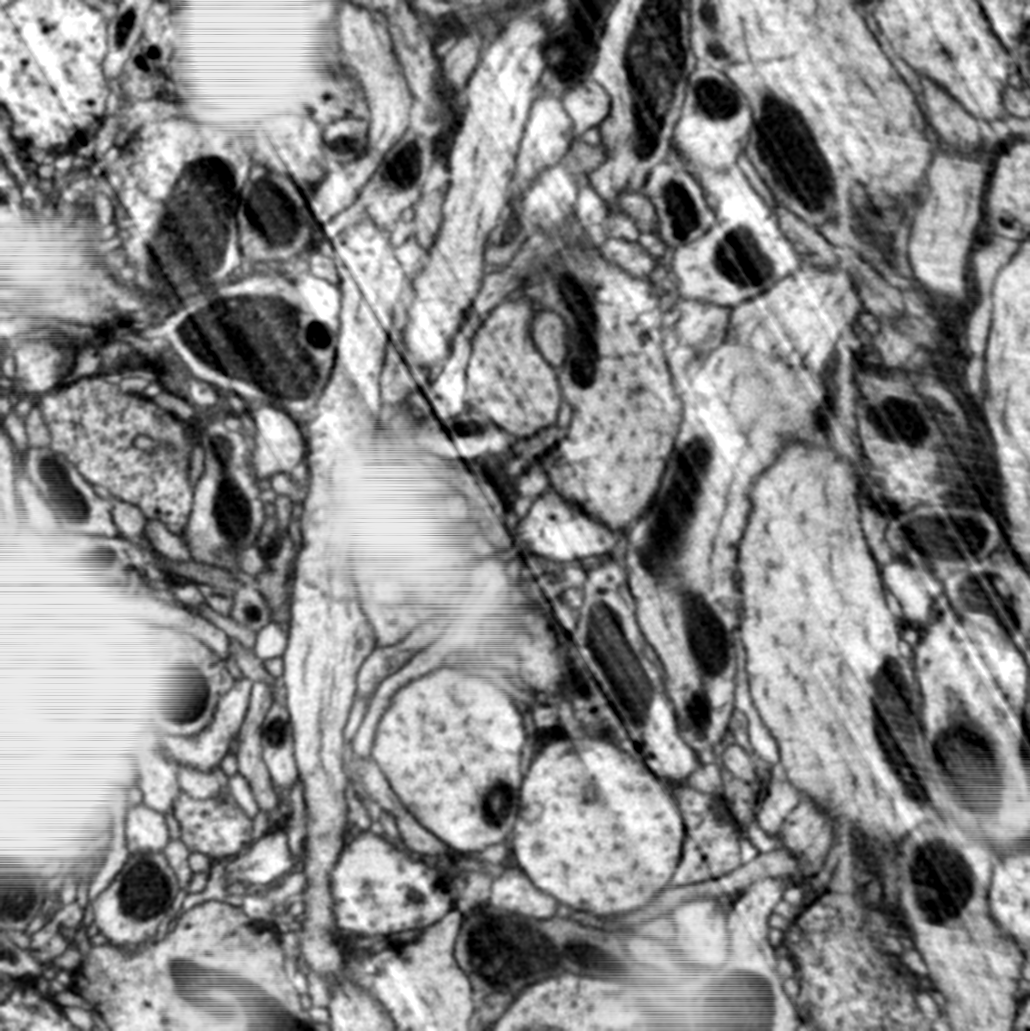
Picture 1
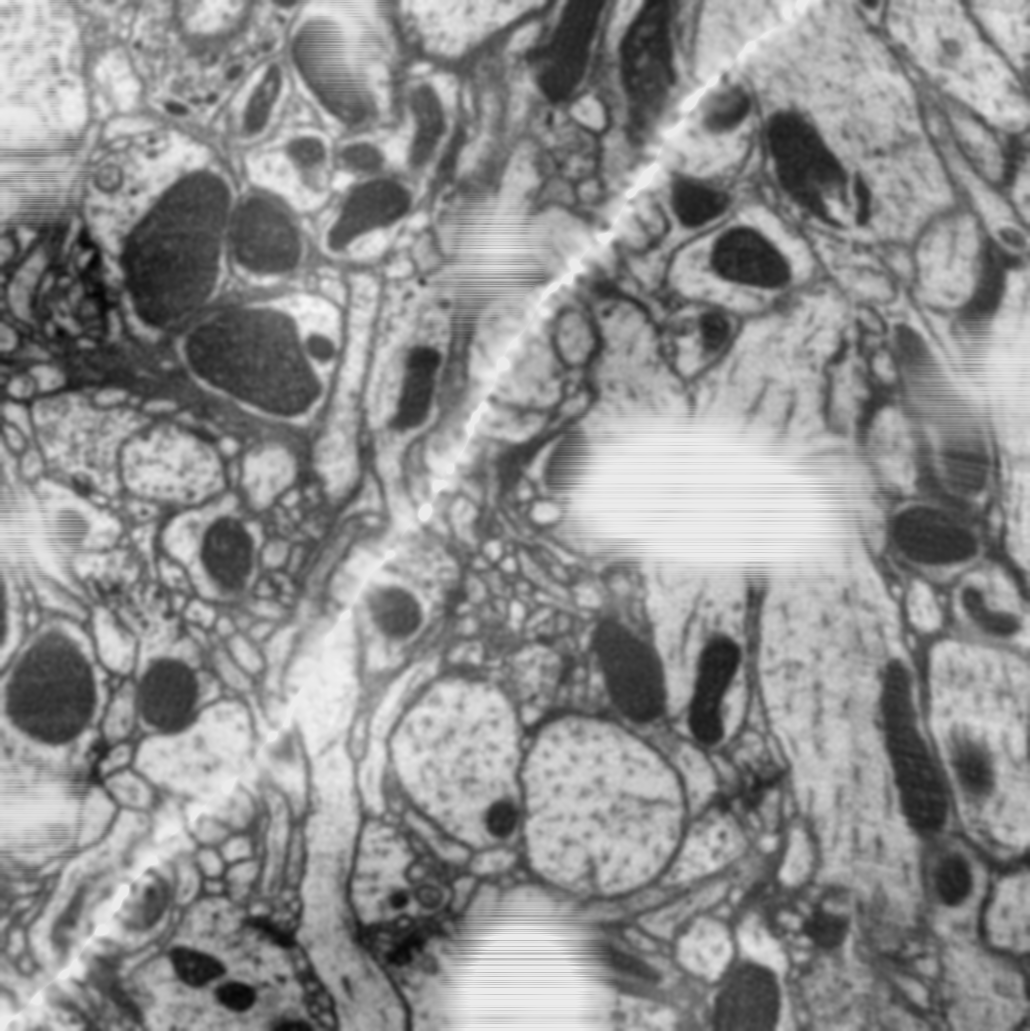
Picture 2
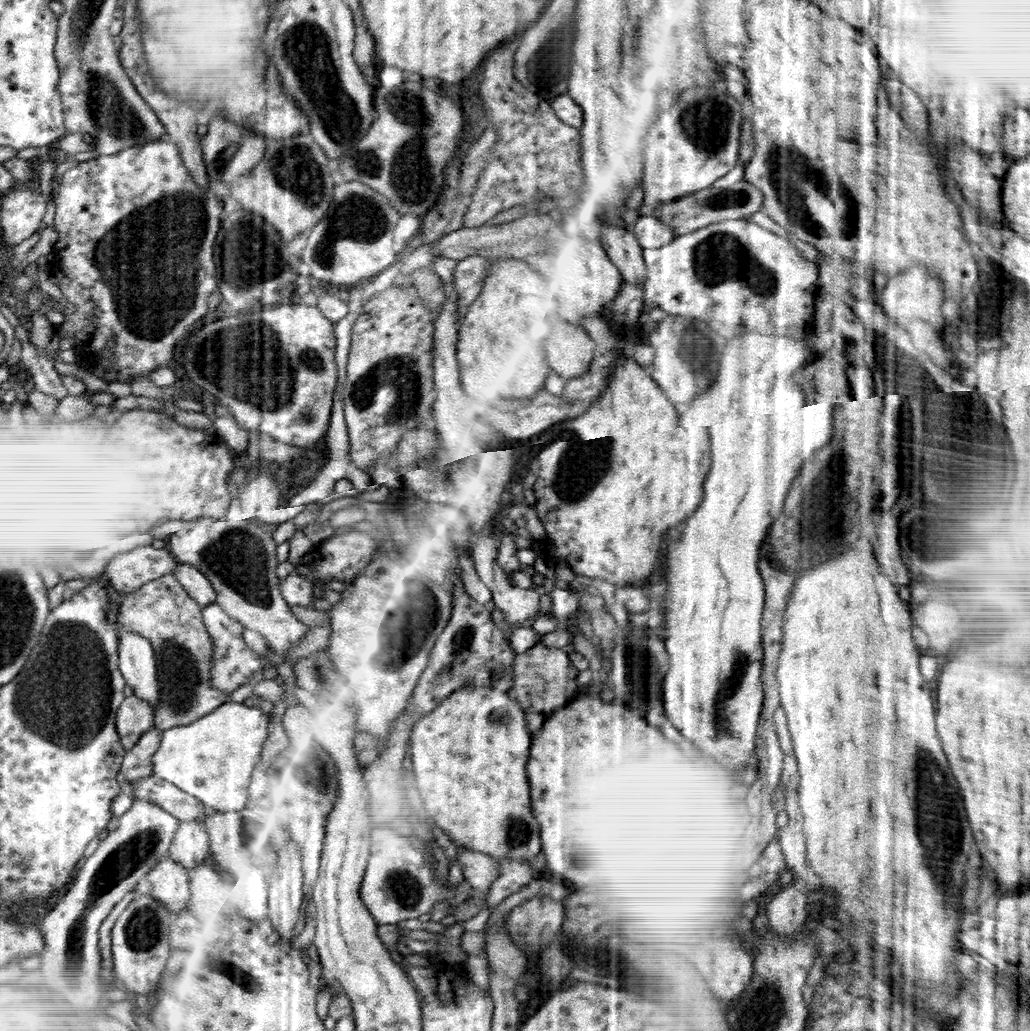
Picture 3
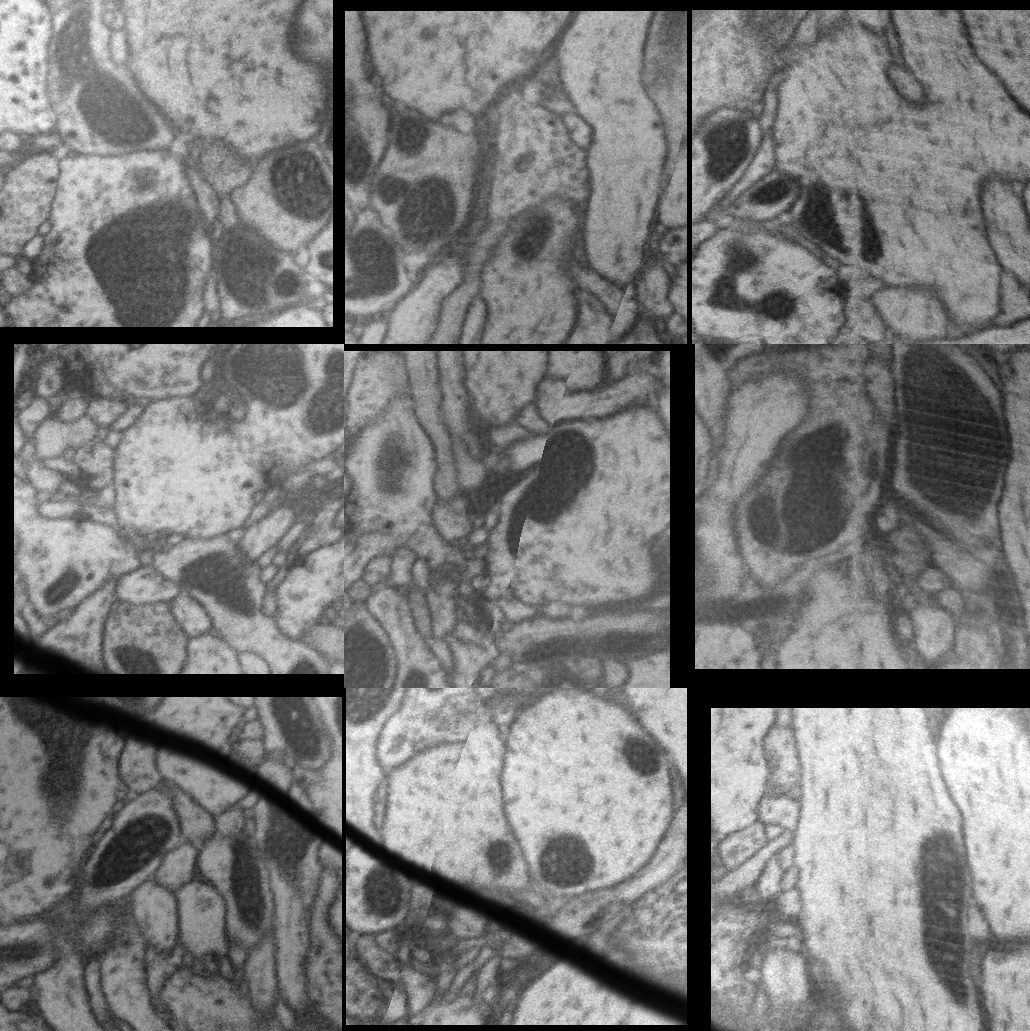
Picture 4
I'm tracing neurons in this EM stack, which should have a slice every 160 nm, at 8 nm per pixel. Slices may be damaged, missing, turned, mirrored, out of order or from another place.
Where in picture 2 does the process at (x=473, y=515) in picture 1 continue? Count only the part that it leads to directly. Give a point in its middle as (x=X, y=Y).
(x=540, y=578)

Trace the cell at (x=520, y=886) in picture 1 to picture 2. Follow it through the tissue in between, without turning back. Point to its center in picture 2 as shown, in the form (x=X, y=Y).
(x=533, y=900)

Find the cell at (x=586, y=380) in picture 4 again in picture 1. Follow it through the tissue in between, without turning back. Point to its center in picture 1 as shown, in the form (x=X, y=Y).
(x=548, y=334)

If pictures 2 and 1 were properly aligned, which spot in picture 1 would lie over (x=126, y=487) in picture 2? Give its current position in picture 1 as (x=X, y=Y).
(x=133, y=478)

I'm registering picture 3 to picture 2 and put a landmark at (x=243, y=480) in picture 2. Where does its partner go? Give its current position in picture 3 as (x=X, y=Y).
(x=230, y=484)

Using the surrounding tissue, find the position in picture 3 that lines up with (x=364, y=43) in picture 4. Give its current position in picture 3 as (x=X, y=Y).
(x=350, y=23)

